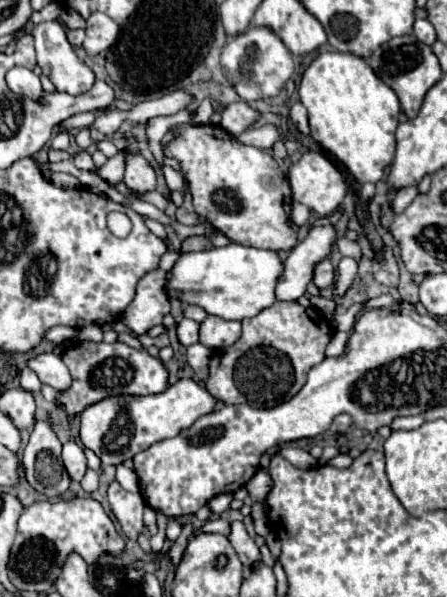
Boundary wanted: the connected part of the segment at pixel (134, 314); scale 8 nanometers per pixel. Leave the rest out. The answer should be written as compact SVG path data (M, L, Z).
M154 271L146 273L146 277L142 277L142 281L138 283L136 297L120 319L134 335L146 335L148 329L160 325L162 317L170 311L170 301L162 289L164 281L166 273Z

